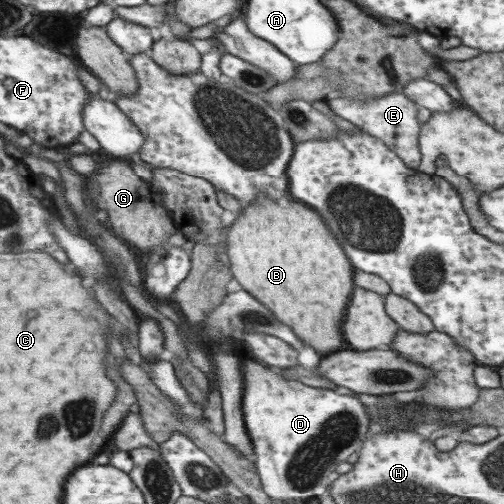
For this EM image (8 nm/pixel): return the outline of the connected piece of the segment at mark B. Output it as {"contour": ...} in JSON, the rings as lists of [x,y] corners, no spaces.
{"contour":[[[259,193],[251,205],[243,205],[237,218],[224,231],[226,256],[230,264],[230,272],[241,288],[271,310],[275,320],[289,326],[291,332],[307,346],[311,346],[317,354],[331,354],[337,350],[345,350],[341,334],[343,312],[352,294],[351,264],[342,252],[341,246],[331,238],[331,232],[325,228],[324,220],[312,207],[295,201],[290,195],[269,198],[269,194]]]}

